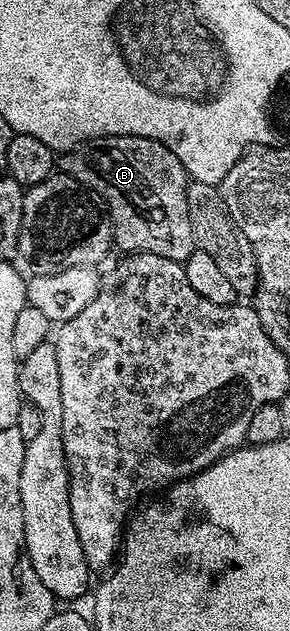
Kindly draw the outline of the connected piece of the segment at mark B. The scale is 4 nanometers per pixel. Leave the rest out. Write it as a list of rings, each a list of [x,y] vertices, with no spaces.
[[[116,134],[110,138],[98,138],[83,142],[72,150],[62,153],[59,158],[60,173],[70,174],[75,181],[88,186],[99,195],[109,211],[113,229],[113,246],[131,254],[154,254],[167,260],[184,264],[195,249],[191,232],[191,216],[187,212],[187,188],[191,181],[189,173],[179,164],[179,156],[171,152],[162,142],[143,136]]]

